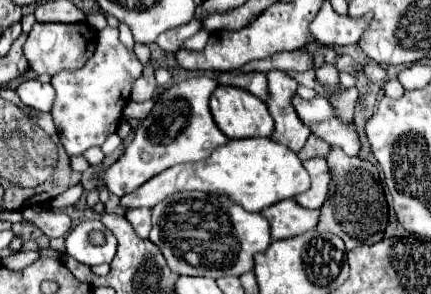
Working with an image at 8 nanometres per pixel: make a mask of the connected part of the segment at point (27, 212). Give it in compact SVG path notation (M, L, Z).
M30 207L22 211L24 219L34 223L44 235L48 235L50 239L52 237L64 237L68 231L70 231L70 217L62 211L50 211L50 209L44 209L40 213L32 211Z

